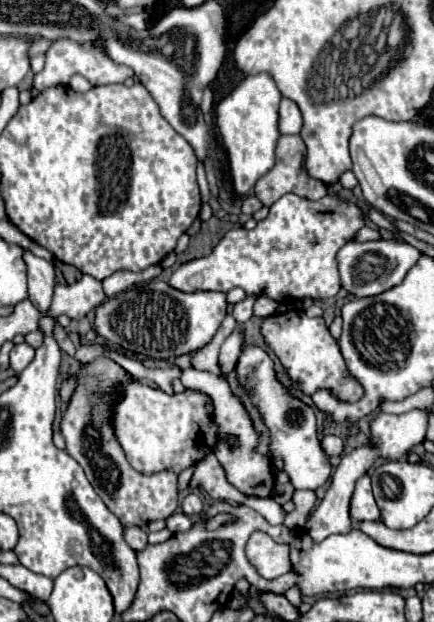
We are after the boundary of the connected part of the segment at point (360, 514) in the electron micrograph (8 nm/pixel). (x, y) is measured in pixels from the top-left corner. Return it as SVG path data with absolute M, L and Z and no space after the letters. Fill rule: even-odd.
M364 474L354 488L352 500L350 500L350 518L354 522L364 520L380 520L380 510L376 506L376 500L372 496L372 488L368 482L368 474Z

